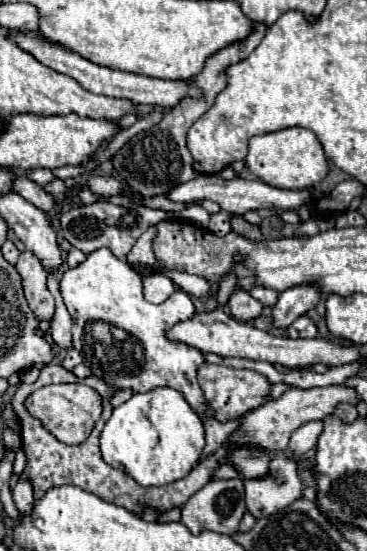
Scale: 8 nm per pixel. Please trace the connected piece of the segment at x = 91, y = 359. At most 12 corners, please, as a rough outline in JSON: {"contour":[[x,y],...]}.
{"contour":[[107,248],[63,274],[73,348],[93,376],[141,394],[167,386],[201,418],[205,354],[175,346],[187,292],[147,302]]}

